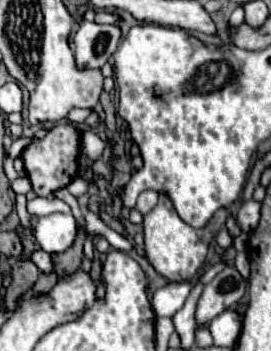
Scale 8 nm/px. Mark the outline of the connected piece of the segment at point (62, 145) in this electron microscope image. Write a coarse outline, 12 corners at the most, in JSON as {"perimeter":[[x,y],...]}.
{"perimeter":[[55,125],[21,153],[37,197],[79,173],[81,133]]}

